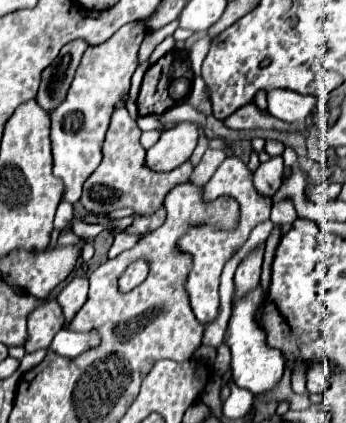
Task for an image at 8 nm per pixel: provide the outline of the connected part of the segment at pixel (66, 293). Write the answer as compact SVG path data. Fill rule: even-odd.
M76 276L72 278L58 294L58 304L64 310L64 318L66 324L70 322L70 318L74 316L74 312L78 312L78 308L82 308L82 304L86 302L86 292L88 292L88 278L86 276Z

